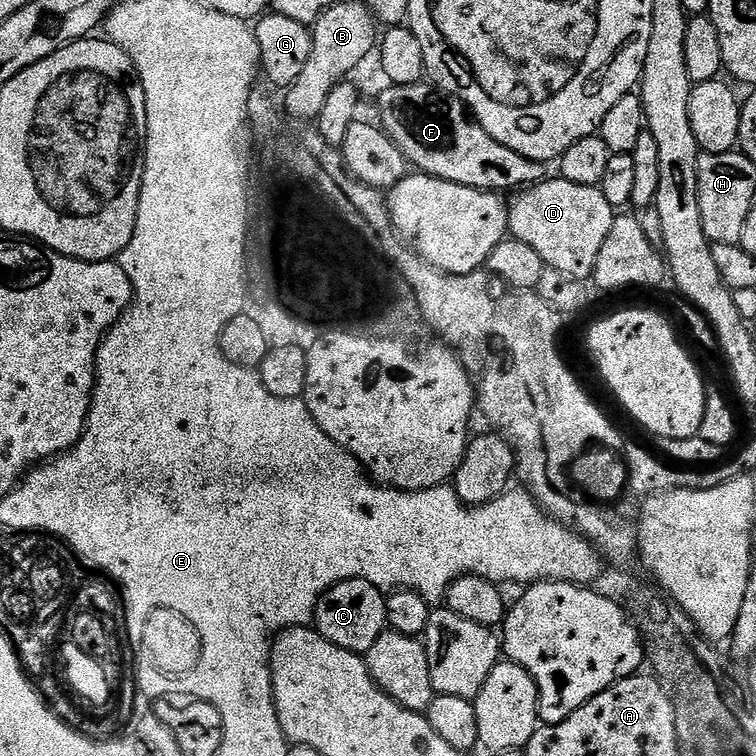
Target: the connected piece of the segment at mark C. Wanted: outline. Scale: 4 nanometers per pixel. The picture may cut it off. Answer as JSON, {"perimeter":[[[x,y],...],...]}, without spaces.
{"perimeter":[[[347,580],[334,585],[320,596],[314,627],[326,639],[334,642],[334,646],[366,654],[370,646],[374,646],[374,642],[378,642],[380,635],[385,632],[387,623],[385,593],[365,580]]]}

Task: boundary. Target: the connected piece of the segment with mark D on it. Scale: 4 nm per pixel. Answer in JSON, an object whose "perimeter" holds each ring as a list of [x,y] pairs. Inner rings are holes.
{"perimeter":[[[545,178],[521,191],[508,210],[511,239],[526,242],[543,258],[547,267],[584,282],[595,273],[602,246],[616,221],[617,213],[606,202],[599,186],[574,186],[559,178]]]}

